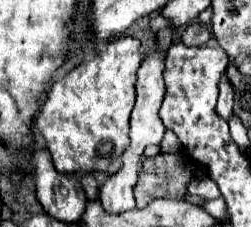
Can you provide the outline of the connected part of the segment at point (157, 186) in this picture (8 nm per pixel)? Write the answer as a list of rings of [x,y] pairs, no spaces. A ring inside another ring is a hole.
[[[181,152],[157,154],[155,158],[143,156],[143,170],[135,186],[137,208],[147,206],[155,198],[181,200],[187,194],[191,174],[191,162]]]

